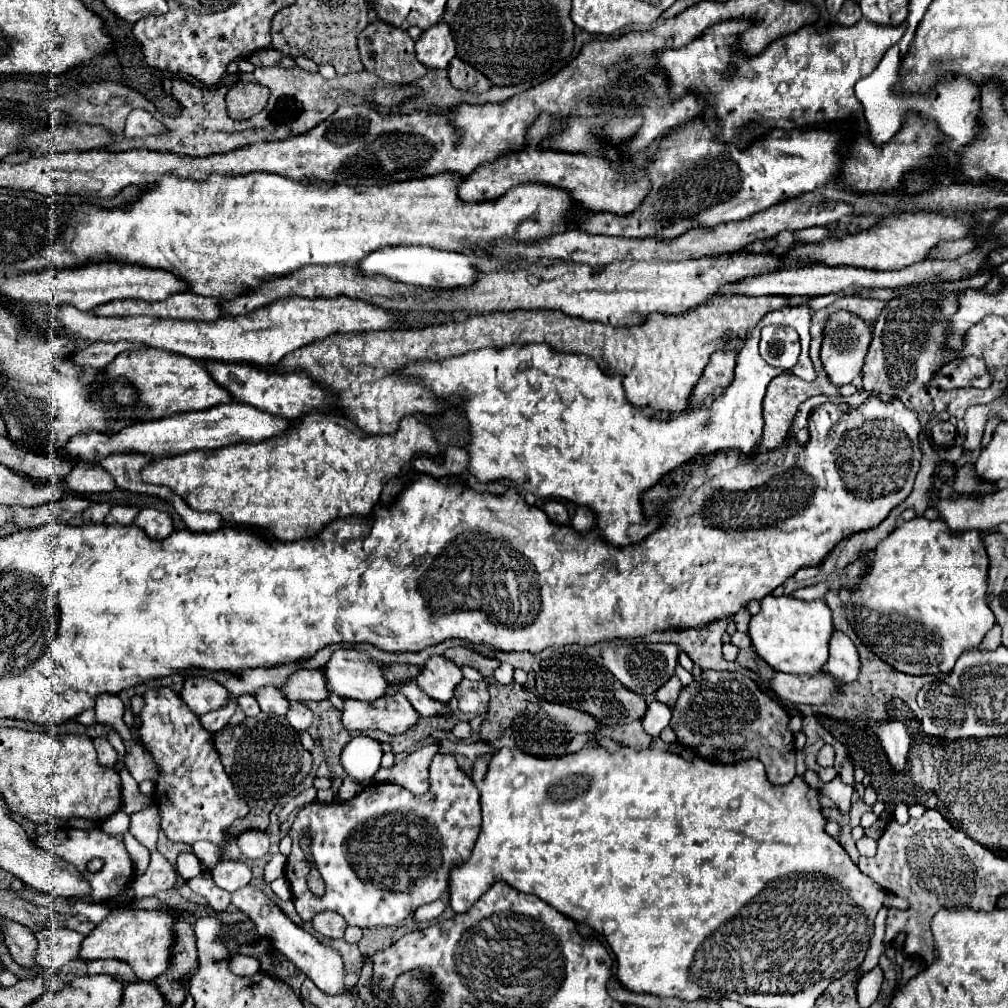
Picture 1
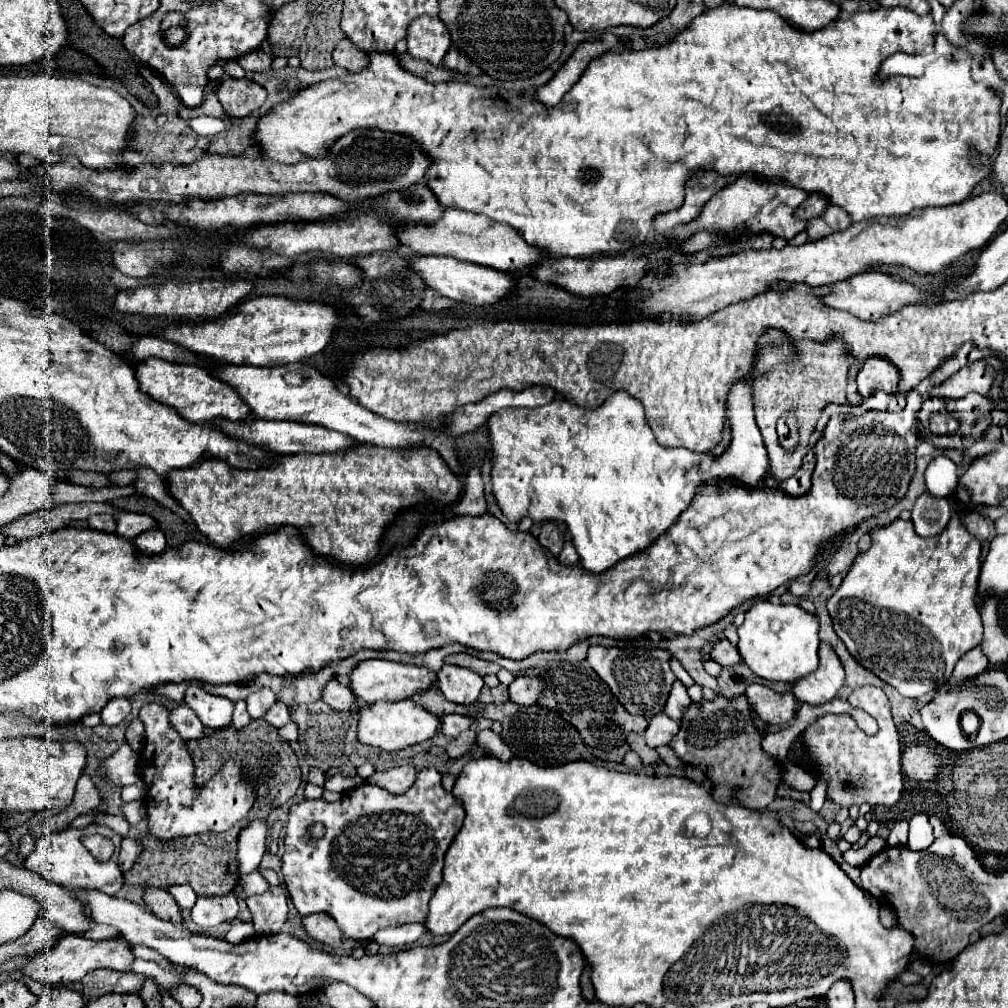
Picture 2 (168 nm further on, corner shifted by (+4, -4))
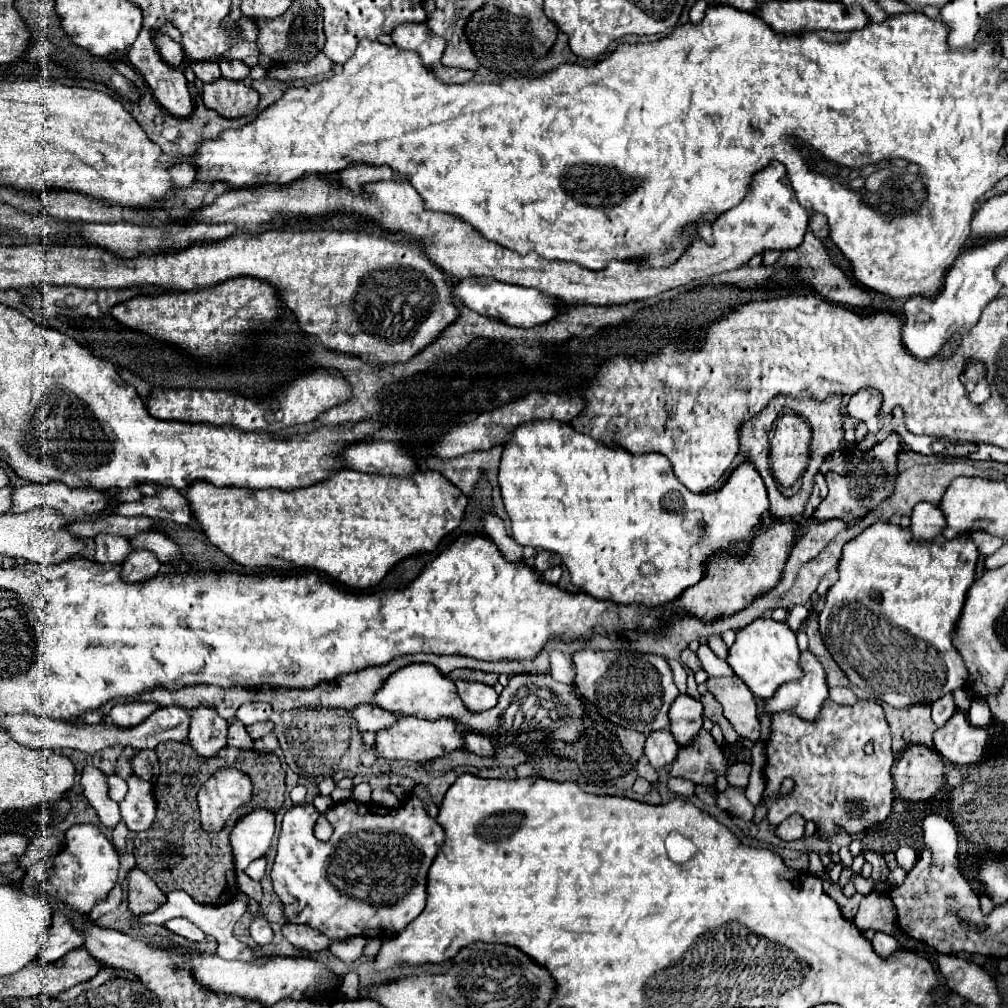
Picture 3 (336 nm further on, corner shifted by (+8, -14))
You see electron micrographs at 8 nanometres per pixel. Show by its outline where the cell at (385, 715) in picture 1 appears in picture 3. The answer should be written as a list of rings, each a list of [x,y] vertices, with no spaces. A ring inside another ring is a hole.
[[[395,714],[397,720],[393,726],[383,728],[375,734],[375,752],[385,760],[411,760],[411,762],[427,762],[435,760],[451,750],[463,748],[461,730],[449,718],[425,720],[411,714]]]

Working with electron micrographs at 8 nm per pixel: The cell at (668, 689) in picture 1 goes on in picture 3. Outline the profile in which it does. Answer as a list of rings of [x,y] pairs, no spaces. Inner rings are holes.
[[[679,694],[669,710],[669,728],[677,744],[687,744],[701,730],[703,706],[687,694]]]

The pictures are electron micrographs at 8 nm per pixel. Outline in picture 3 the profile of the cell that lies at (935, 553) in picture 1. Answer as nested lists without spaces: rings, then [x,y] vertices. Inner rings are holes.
[[[875,522],[849,540],[839,562],[839,580],[829,588],[825,608],[819,612],[819,630],[833,660],[859,686],[893,708],[933,704],[947,692],[965,686],[967,666],[953,644],[953,634],[965,604],[967,590],[975,582],[979,552],[969,536],[953,540],[915,542],[909,528]]]

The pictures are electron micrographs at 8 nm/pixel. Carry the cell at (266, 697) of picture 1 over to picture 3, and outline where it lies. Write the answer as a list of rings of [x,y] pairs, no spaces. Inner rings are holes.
[[[249,702],[249,704],[243,704],[237,710],[237,718],[245,726],[261,722],[261,720],[269,720],[271,718],[271,704],[267,704],[267,702]]]

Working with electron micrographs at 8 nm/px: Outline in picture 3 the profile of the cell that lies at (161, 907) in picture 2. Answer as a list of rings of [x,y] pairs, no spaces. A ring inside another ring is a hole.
[[[133,868],[129,872],[127,900],[129,900],[129,910],[133,912],[133,916],[143,916],[161,908],[167,896],[157,888],[157,884],[153,884],[153,880],[145,872]]]

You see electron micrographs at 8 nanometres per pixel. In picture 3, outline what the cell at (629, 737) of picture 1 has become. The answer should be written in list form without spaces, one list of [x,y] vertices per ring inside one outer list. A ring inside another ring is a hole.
[[[645,756],[637,762],[637,774],[639,776],[643,776],[645,780],[649,780],[649,782],[657,782],[657,770],[649,764],[649,760],[645,760]]]

